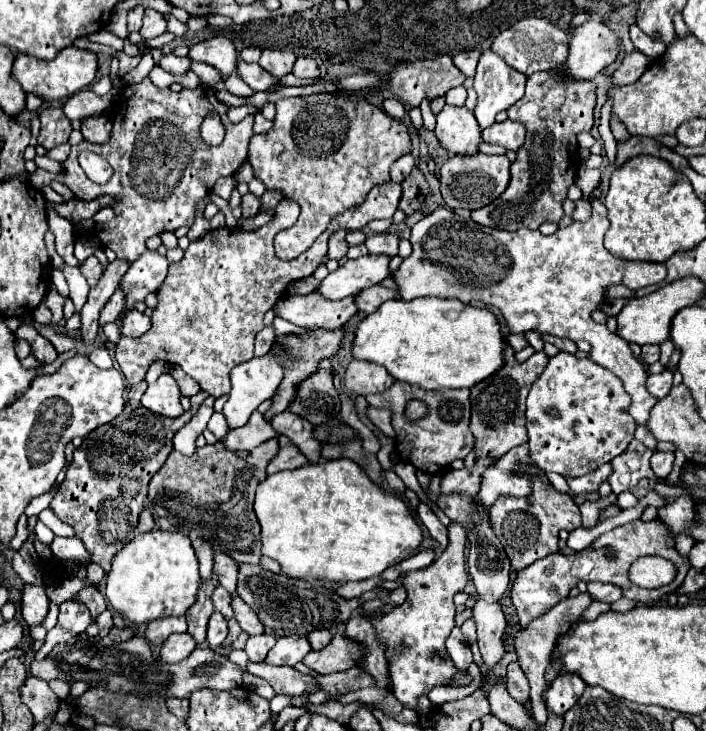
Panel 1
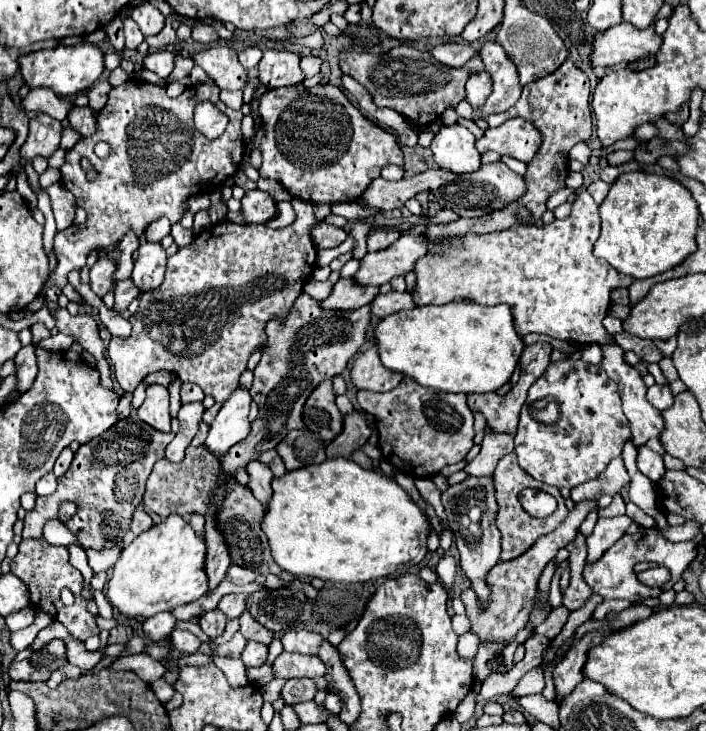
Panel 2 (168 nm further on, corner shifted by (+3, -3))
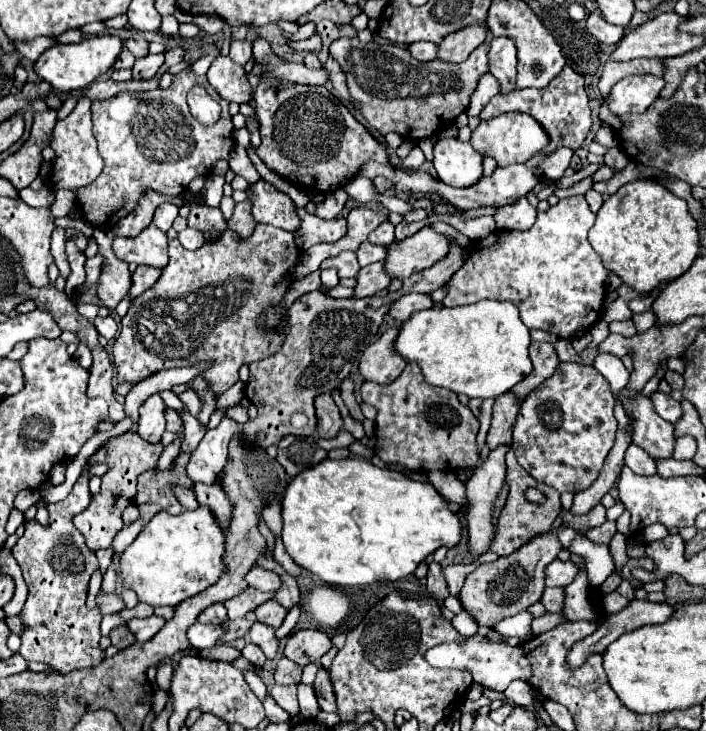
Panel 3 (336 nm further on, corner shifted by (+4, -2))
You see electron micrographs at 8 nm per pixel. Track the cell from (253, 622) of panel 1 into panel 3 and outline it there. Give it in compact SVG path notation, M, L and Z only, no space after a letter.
M254 623L248 635L250 635L250 641L256 643L264 651L266 659L274 659L276 657L280 641L274 635L274 627L268 627L264 623Z

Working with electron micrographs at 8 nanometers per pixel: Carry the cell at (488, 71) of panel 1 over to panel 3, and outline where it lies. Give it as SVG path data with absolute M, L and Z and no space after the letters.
M494 37L490 43L490 73L500 81L502 93L516 89L516 45L510 37Z

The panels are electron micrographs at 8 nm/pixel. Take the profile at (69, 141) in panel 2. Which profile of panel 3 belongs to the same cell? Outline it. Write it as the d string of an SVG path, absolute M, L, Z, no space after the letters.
M80 97L74 111L56 123L52 129L50 147L56 151L56 161L52 163L52 175L48 179L48 185L52 189L68 189L76 193L78 189L90 185L102 171L104 163L96 151L96 139L92 135L92 121L90 121L90 99Z

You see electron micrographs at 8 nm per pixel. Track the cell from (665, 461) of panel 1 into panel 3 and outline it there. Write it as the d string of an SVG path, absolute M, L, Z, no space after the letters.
M634 443L626 451L626 465L636 473L636 475L654 475L656 473L656 461L640 447Z

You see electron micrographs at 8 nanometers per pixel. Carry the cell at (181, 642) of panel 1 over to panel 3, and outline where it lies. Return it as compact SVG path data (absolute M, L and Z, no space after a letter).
M194 623L190 629L188 629L188 639L190 639L190 645L196 647L196 649L210 649L214 645L220 643L220 637L224 635L224 625L212 625L212 623Z

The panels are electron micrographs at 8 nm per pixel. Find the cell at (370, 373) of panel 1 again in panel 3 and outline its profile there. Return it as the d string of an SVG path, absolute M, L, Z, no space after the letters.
M396 327L384 331L382 337L362 353L360 373L366 381L374 381L380 385L392 383L408 365L408 361L402 359L402 355L398 355L392 349L394 341L398 337L398 331L400 329L396 329Z

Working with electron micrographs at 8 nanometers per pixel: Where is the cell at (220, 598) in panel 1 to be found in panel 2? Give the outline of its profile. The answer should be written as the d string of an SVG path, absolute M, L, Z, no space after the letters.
M227 594L219 600L219 610L231 620L231 618L237 618L241 616L241 612L245 610L245 594Z

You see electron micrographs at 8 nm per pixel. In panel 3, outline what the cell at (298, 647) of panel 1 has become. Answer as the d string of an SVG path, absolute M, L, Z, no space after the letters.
M304 629L296 631L292 637L288 637L284 655L298 663L298 665L308 665L308 663L318 663L318 659L328 653L332 647L332 641L328 633L318 631L318 629Z

